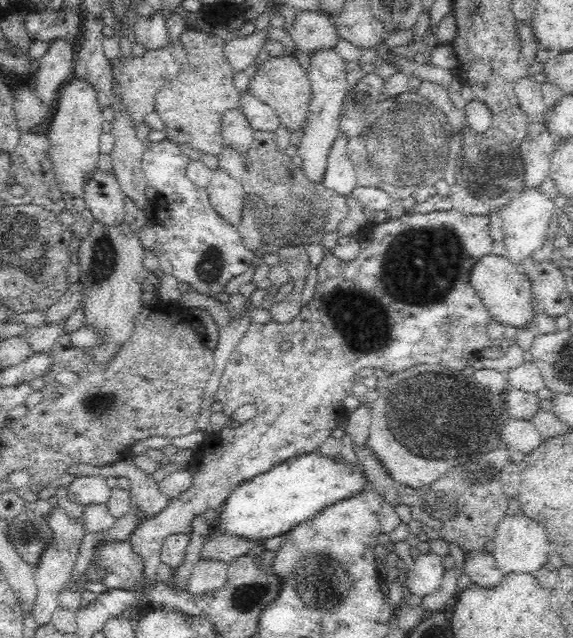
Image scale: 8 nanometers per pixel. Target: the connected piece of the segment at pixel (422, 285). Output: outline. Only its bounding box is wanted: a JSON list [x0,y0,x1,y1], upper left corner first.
[128,208,494,584]

